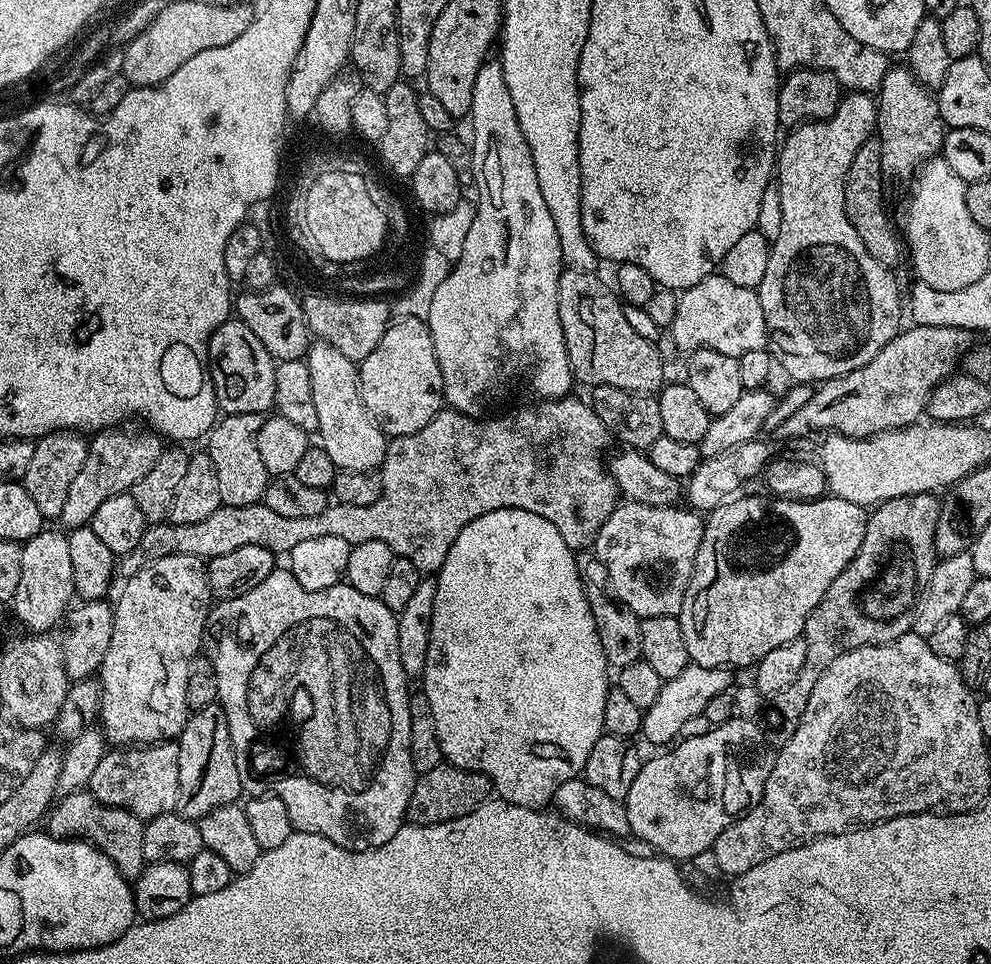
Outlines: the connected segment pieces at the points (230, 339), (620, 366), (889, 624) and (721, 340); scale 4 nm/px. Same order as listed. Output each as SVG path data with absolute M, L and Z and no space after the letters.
M230 318L214 334L208 343L208 358L206 361L206 371L212 379L214 394L219 411L224 414L250 414L251 412L267 413L274 405L274 374L276 373L277 361L254 338L254 333L250 331L250 326L246 326L239 318Z
M564 270L558 282L558 314L562 322L562 334L566 342L566 354L572 367L572 375L587 386L605 384L618 386L622 390L652 394L665 383L664 364L656 353L657 345L653 341L642 338L626 322L625 305L618 299L617 293L599 280L596 272L573 272Z
M919 492L913 496L899 496L883 501L871 509L866 534L862 538L858 554L846 566L846 570L842 570L842 574L838 574L838 578L830 582L818 606L806 618L802 633L802 639L806 642L806 662L802 662L798 678L794 678L794 682L790 682L786 690L771 697L772 713L769 714L768 720L781 732L781 737L791 736L796 729L802 718L802 710L806 710L806 702L810 702L810 690L814 690L814 682L822 678L834 658L855 648L897 640L899 636L905 636L912 631L912 617L916 610L916 600L920 597L920 589L938 563L934 550L934 526L938 526L941 501L936 499L931 492Z
M723 274L702 278L694 286L683 289L676 301L676 313L670 325L672 340L691 354L697 348L718 350L718 354L739 357L750 350L765 350L769 347L768 327L762 314L760 293L755 288L734 286Z

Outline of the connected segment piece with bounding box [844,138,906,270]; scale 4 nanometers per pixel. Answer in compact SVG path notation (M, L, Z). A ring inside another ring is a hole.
M873 138L858 146L858 154L854 154L854 162L850 162L850 170L844 183L844 209L850 218L850 226L862 238L862 246L866 246L866 254L874 258L883 268L896 270L906 256L906 248L902 243L901 233L892 225L888 217L888 208L884 205L884 183L886 177L882 170L880 142Z

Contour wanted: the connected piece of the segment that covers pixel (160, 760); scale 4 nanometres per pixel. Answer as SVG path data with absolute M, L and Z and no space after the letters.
M157 741L133 748L120 746L105 751L87 785L99 803L121 807L144 822L158 814L177 811L178 748L175 741Z

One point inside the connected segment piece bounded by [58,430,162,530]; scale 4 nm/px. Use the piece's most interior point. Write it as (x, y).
(115, 460)

